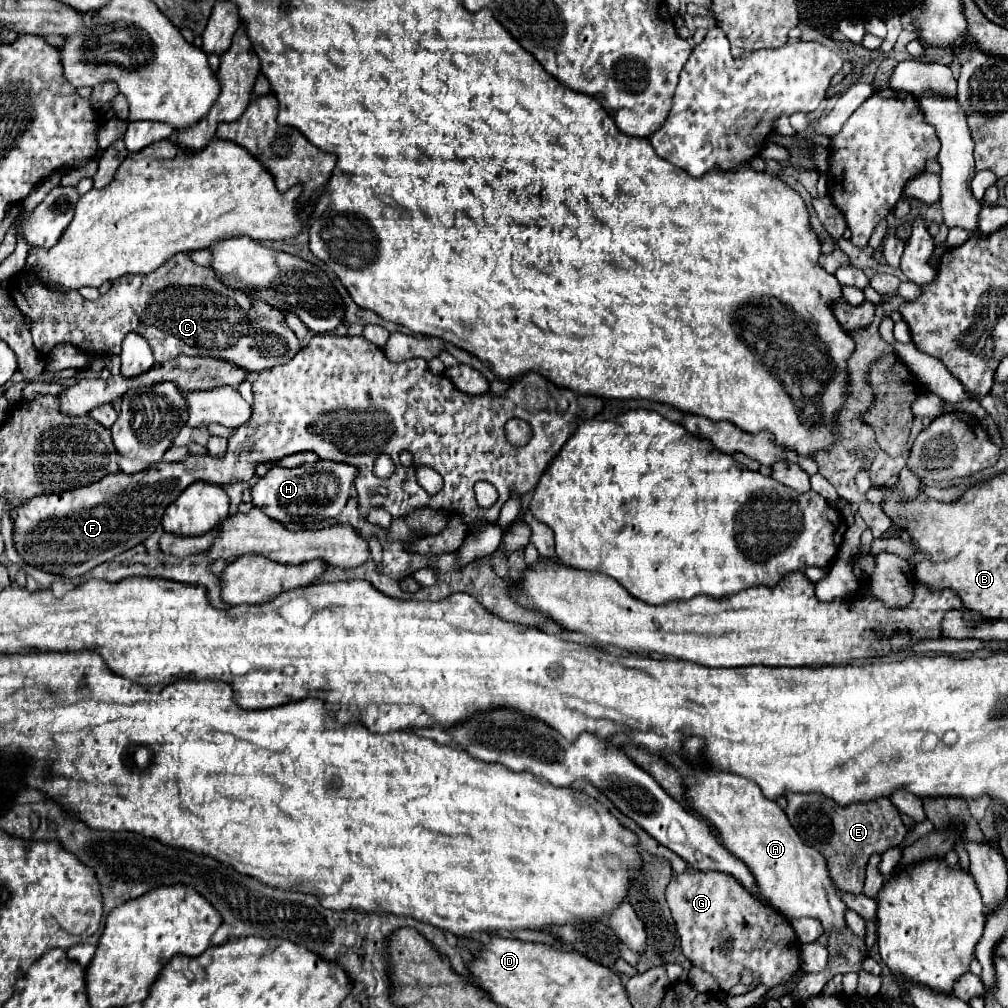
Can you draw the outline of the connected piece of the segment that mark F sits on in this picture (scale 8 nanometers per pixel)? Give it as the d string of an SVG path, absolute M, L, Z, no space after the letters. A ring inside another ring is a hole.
M329 333L315 335L309 341L309 345L303 347L291 361L259 373L253 381L253 397L255 397L253 417L247 425L241 425L237 431L233 431L227 453L223 457L189 455L181 463L159 461L135 475L127 475L119 471L115 475L105 475L101 481L95 481L91 485L83 485L63 493L37 495L13 507L11 509L13 545L21 555L23 563L39 567L51 575L63 575L63 577L85 575L93 567L143 543L161 525L161 517L167 505L171 505L171 501L175 501L179 493L187 489L191 483L205 481L215 485L227 485L227 483L235 483L237 479L249 481L255 475L257 463L279 461L287 455L301 453L301 451L313 451L323 461L347 463L357 469L357 477L353 485L357 489L359 511L363 517L367 517L371 507L383 507L391 513L391 517L407 517L415 509L431 507L447 515L457 513L467 525L467 533L471 533L481 523L497 523L501 507L513 495L525 497L527 493L531 493L539 477L543 475L545 467L549 465L549 461L559 453L569 433L575 429L577 417L585 415L585 419L593 419L605 405L603 399L595 395L577 397L571 391L569 397L567 389L553 385L551 381L547 381L537 373L523 375L503 395L493 395L493 393L467 395L455 389L455 385L445 375L433 375L427 369L425 359L409 359L403 363L393 363L385 357L385 353L379 347L369 343L365 337L349 337L349 335L341 337ZM511 417L527 421L531 431L535 431L535 437L531 437L529 443L525 443L523 447L511 447L511 443L507 443L505 423ZM401 451L409 451L415 459L415 465L433 467L443 477L445 485L437 495L429 495L425 493L425 489L417 485L415 469L405 469L399 463ZM383 453L389 455L397 467L397 471L389 479L377 479L373 475L373 461ZM477 481L487 481L495 485L495 489L499 491L499 501L493 507L481 509L477 505L475 491L473 491ZM379 485L387 489L387 495L371 497L369 489L375 489Z

